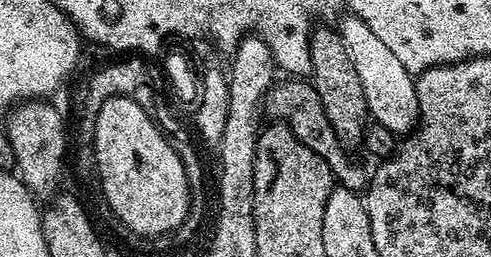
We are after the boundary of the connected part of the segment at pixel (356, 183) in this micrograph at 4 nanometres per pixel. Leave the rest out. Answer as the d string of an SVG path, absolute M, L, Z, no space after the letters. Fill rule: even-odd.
M299 77L288 78L291 79L288 83L276 82L267 92L267 98L261 104L262 110L266 114L268 111L272 115L270 117L272 120L282 121L289 129L293 129L295 136L305 145L309 145L309 149L313 149L313 153L317 153L317 157L321 157L325 165L329 165L332 176L342 186L358 193L362 192L368 186L369 171L366 171L357 160L347 156L350 155L348 148L344 147L337 137L333 125L329 125L329 117L325 117L321 97L315 92L314 86L310 82L302 83L301 80L295 78Z

